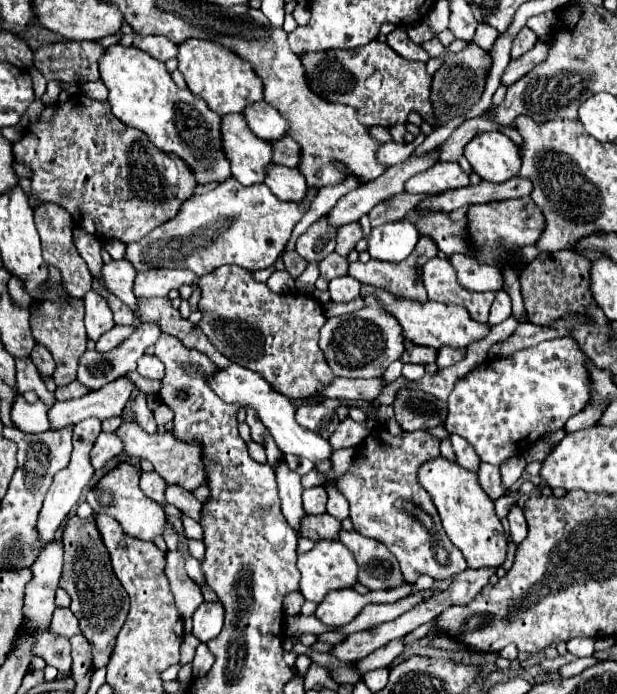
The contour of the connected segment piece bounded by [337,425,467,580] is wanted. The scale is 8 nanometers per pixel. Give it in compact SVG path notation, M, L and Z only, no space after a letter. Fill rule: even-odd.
M379 425L362 445L353 466L337 480L337 490L351 506L349 516L355 532L385 544L399 560L405 580L417 580L421 574L443 580L463 572L467 568L463 554L447 538L431 496L417 482L419 466L425 460L439 456L439 440L425 430L405 432L395 438ZM373 439L381 441L379 450L367 448L366 443Z

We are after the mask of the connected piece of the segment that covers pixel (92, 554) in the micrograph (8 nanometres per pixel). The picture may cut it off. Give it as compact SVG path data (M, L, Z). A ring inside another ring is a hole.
M71 516L63 528L63 544L65 544L65 564L59 586L71 596L71 612L77 616L83 636L91 644L93 652L93 670L107 666L111 650L115 646L115 638L127 618L129 612L129 596L117 576L113 574L109 552L101 542L93 516L81 520L79 516Z

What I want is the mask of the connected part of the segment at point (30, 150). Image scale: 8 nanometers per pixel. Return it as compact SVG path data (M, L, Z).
M85 94L71 96L63 104L57 102L47 106L39 122L31 124L25 136L13 144L13 156L31 168L31 194L39 202L63 206L71 214L75 226L83 226L83 230L95 234L99 240L121 240L125 244L137 242L153 228L171 220L181 210L181 202L193 196L199 186L177 154L163 154L147 134L123 126L123 122L111 114L107 100L91 100Z

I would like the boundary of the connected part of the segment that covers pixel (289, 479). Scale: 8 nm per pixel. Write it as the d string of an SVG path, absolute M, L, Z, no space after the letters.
M285 458L275 466L277 474L277 486L279 486L279 498L281 498L281 510L287 518L287 522L299 530L299 520L305 516L303 504L301 504L301 476L297 472L291 472Z

